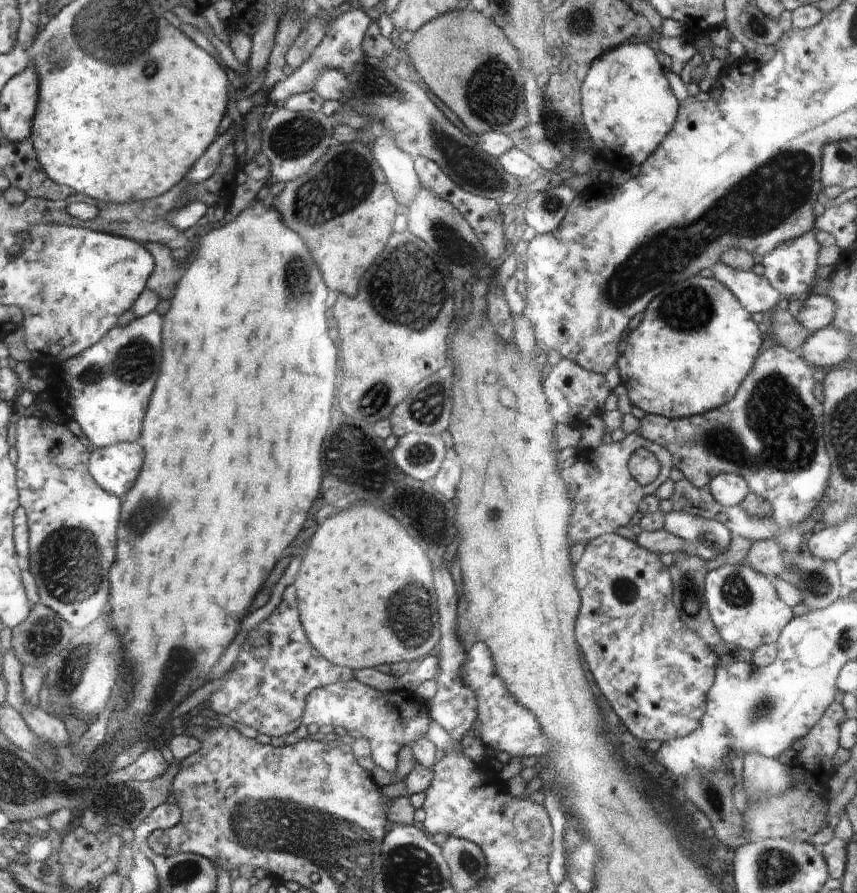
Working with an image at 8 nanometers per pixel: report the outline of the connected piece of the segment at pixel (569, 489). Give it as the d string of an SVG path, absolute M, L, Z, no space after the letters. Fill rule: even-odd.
M636 433L626 434L621 443L602 444L595 449L584 449L579 452L574 464L560 469L560 478L566 486L566 496L572 502L572 512L568 520L568 549L574 544L588 544L602 534L616 533L622 526L630 524L634 513L643 498L655 494L658 487L668 478L670 462L662 466L658 478L647 485L641 485L634 480L628 470L630 456L638 450L638 446L648 446Z

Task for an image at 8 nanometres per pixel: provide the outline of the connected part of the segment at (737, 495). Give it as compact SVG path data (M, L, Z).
M720 473L708 484L714 500L722 506L736 506L751 492L748 483L742 476L732 473Z

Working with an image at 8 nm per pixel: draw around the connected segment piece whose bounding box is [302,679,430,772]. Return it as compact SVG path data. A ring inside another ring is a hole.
M356 679L346 680L312 690L302 713L302 729L310 724L338 725L354 738L367 738L376 767L394 772L401 748L414 746L420 736L429 732L429 707L429 702L414 699L413 692L404 690L380 692Z

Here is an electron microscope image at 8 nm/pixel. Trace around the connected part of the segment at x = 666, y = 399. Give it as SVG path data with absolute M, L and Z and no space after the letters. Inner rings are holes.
M696 275L686 280L677 282L676 284L668 285L664 287L662 294L658 294L646 307L644 311L644 318L636 326L635 330L629 332L628 340L626 340L626 349L624 353L617 358L617 369L620 375L621 385L628 391L628 396L632 401L633 406L642 408L646 413L652 413L655 415L662 415L670 420L678 418L690 418L690 416L696 416L698 414L704 414L710 410L717 409L719 406L730 402L738 388L740 383L748 376L750 370L754 366L754 361L758 356L758 350L762 346L762 337L758 326L754 320L752 320L752 314L746 310L738 302L738 299L726 286L720 284L716 278L706 278L704 276Z

